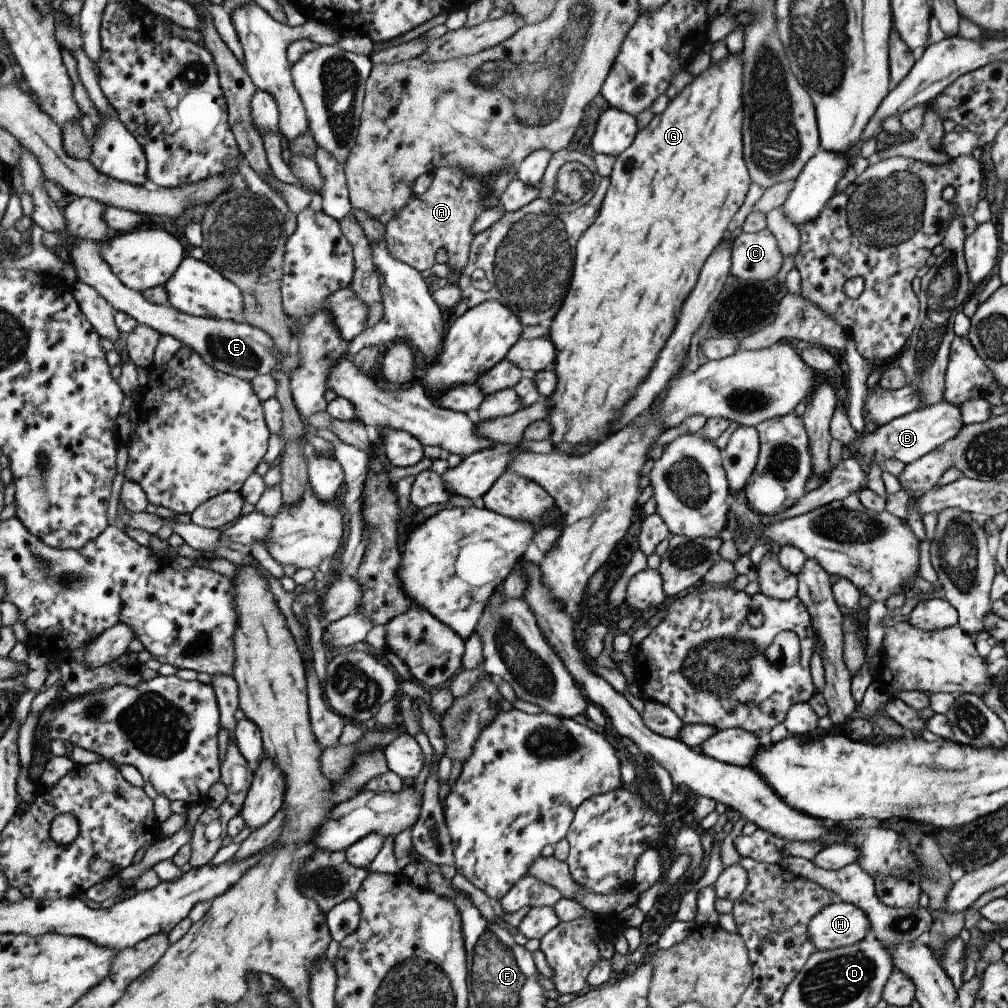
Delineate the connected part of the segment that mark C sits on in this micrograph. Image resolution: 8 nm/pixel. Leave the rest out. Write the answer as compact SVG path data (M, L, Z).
M762 229L734 238L729 262L730 276L739 280L768 280L779 272L782 258L771 232Z

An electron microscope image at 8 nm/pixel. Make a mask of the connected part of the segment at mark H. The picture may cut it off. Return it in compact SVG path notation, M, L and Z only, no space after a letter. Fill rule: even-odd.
M834 901L807 922L807 940L815 951L835 949L860 942L870 928L865 914L853 904Z

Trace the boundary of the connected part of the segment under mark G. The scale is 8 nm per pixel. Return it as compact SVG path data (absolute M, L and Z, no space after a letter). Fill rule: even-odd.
M741 52L727 54L721 62L709 64L675 98L669 99L661 114L655 114L647 126L639 128L631 145L615 157L611 173L608 176L609 190L605 192L605 196L601 200L601 208L597 210L593 224L576 241L575 268L571 272L571 284L567 288L567 293L558 312L555 312L555 316L549 324L548 340L555 348L555 360L553 360L551 369L553 374L557 376L557 386L555 386L552 396L547 397L551 414L547 414L547 418L544 420L547 420L547 424L551 426L551 436L548 439L553 444L554 452L567 455L585 454L595 444L600 443L608 436L607 430L609 430L611 420L623 408L623 404L631 398L631 394L635 394L635 388L643 382L643 378L647 376L647 372L655 364L657 352L663 348L669 334L673 332L677 316L679 316L679 308L681 308L683 300L687 298L687 294L691 292L701 264L711 254L711 250L725 238L724 233L728 229L729 221L743 204L751 180L747 168L743 164L743 158L741 158L741 122L743 122L743 114L741 114L743 82L741 78L743 78Z

